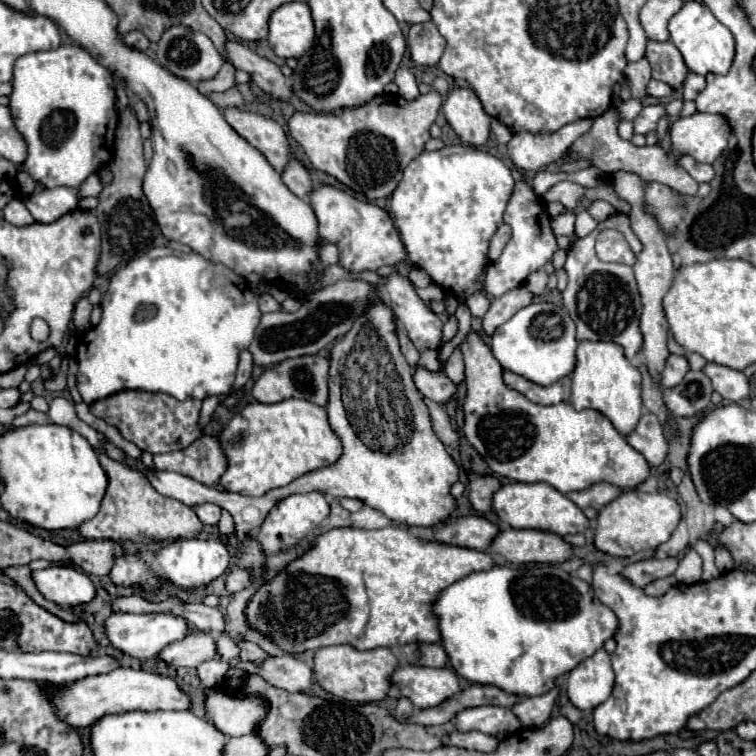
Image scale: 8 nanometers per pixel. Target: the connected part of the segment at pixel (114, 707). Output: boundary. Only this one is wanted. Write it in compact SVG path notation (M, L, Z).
M115 669L113 673L101 675L101 677L85 677L85 681L75 681L73 685L65 685L63 691L59 691L59 685L51 689L53 691L53 705L57 705L59 717L65 717L69 725L77 727L82 735L82 731L87 731L95 721L99 721L105 715L113 713L127 713L127 711L157 711L157 709L175 709L175 711L185 711L191 707L191 697L177 685L175 679L163 677L157 673L147 673L147 671L135 671L135 669Z

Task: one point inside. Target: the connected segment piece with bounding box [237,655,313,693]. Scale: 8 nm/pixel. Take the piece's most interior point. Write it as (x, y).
(293, 675)

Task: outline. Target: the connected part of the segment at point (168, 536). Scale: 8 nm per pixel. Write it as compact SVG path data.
M103 449L97 453L109 477L109 487L103 497L101 511L79 527L79 533L85 539L111 539L117 543L121 541L161 543L161 541L173 541L173 539L193 539L201 533L203 523L199 521L199 517L195 515L191 507L183 505L177 499L159 495L141 471L111 459Z

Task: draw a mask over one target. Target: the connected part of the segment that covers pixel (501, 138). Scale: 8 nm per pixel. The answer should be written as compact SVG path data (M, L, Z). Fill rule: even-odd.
M491 119L491 131L493 131L493 135L495 135L495 139L499 141L499 143L509 143L509 139L511 139L511 133L509 133L509 129L505 127L505 125L501 125L497 119Z

